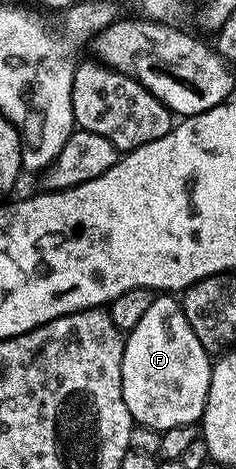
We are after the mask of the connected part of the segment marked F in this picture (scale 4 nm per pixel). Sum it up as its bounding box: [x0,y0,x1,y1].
[123,293,210,432]

